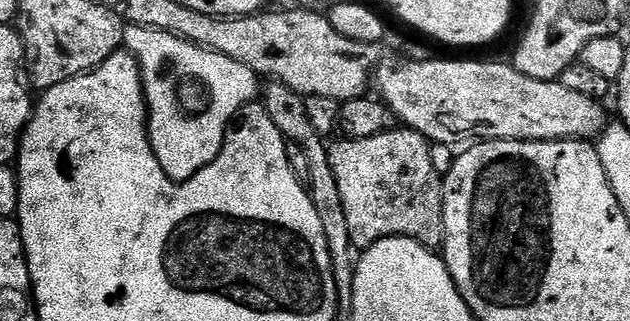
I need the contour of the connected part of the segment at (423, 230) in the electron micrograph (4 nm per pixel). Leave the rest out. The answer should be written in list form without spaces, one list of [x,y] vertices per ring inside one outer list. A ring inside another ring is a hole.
[[[393,126],[388,132],[382,134],[374,134],[370,138],[358,138],[357,140],[346,140],[343,138],[337,139],[337,144],[334,143],[329,147],[328,157],[330,158],[330,170],[334,170],[334,178],[338,181],[338,194],[342,196],[342,210],[346,212],[346,226],[350,228],[350,238],[352,239],[352,247],[356,250],[363,250],[374,246],[380,240],[386,238],[394,238],[395,236],[405,236],[411,240],[417,240],[424,248],[440,250],[446,244],[446,212],[443,207],[435,208],[428,201],[428,191],[432,188],[432,179],[434,173],[432,170],[432,144],[422,134],[418,134],[413,128],[403,126]]]

